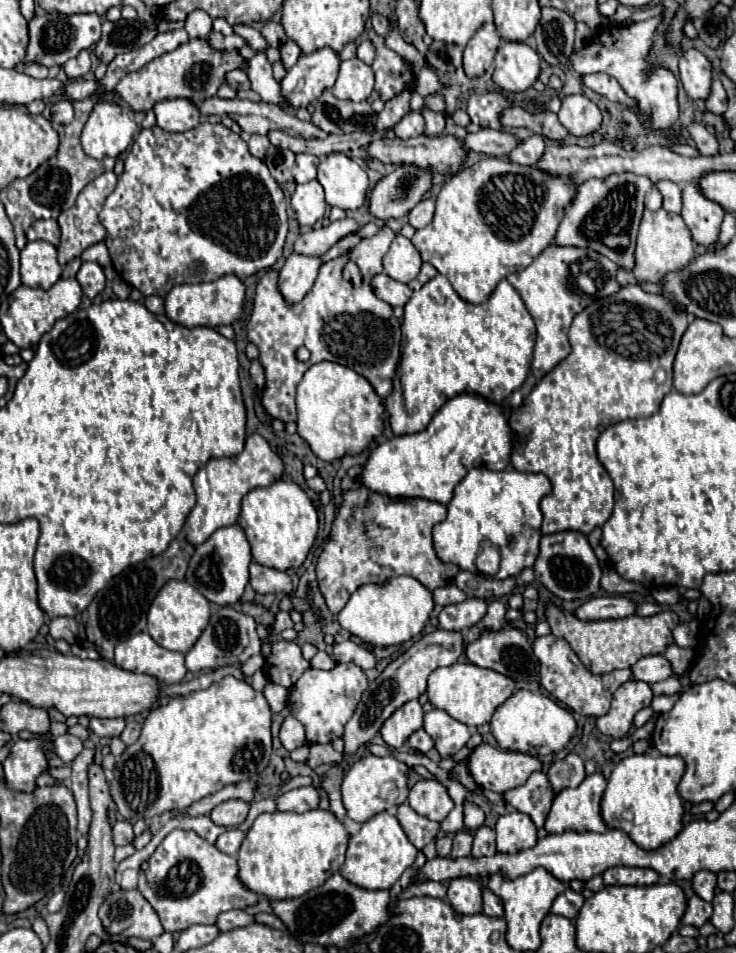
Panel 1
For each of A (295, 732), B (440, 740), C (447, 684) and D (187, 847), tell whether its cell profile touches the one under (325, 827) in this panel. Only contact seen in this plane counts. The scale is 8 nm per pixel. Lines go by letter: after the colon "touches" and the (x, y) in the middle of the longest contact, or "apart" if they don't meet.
A: apart
B: apart
C: apart
D: touches (242, 881)

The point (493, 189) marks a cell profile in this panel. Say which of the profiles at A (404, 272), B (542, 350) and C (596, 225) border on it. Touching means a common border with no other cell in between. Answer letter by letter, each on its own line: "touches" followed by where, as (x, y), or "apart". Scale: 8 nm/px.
A: touches (416, 250)
B: touches (530, 263)
C: touches (564, 211)

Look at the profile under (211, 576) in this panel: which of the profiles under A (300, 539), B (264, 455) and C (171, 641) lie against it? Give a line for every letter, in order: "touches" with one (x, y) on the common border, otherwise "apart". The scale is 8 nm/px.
A: touches (247, 539)
B: touches (214, 532)
C: touches (198, 591)

